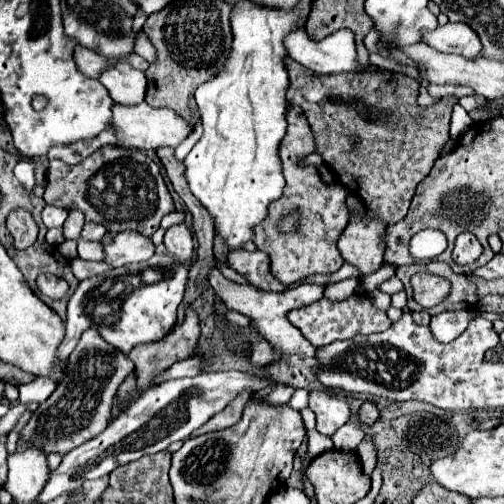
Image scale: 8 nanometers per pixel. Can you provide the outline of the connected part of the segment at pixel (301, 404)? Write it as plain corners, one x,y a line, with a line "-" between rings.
299,389
299,391
293,393
293,399
287,403
287,407
295,409
295,411
301,411
301,409
307,407
307,401
309,401
309,393
303,391
303,389

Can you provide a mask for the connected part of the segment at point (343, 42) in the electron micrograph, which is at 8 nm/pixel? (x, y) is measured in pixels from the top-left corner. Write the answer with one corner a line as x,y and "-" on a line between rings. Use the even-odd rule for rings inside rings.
297,29
285,39
285,47
291,59
313,73
363,73
371,67
357,61
354,34
347,29
338,30
321,41
311,41
305,29

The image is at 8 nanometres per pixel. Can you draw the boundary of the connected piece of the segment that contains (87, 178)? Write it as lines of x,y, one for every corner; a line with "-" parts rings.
113,145
101,147
75,167
51,161
43,199
49,205
79,209
83,211
85,221
101,223
111,233
137,231
147,237
151,237
159,229
161,219
175,209
159,165
153,163
143,151

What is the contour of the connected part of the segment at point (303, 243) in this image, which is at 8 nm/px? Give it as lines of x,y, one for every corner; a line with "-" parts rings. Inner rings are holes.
293,105
289,109
287,123
289,123
287,135
281,141
281,163
287,181
283,189
283,197
277,203
269,205
269,217
255,231
255,245
271,257
271,273
283,285
291,285
295,281
307,279
317,273
321,275
335,273
345,263
337,249
337,239
349,225
349,211
345,207
345,199
347,199
345,187
323,183
317,173
317,167
313,165
309,167
299,165
301,159
305,159
315,151
313,131
299,105
-
293,211
297,211
299,215
297,231
289,231
289,233
279,231
277,227
279,221

